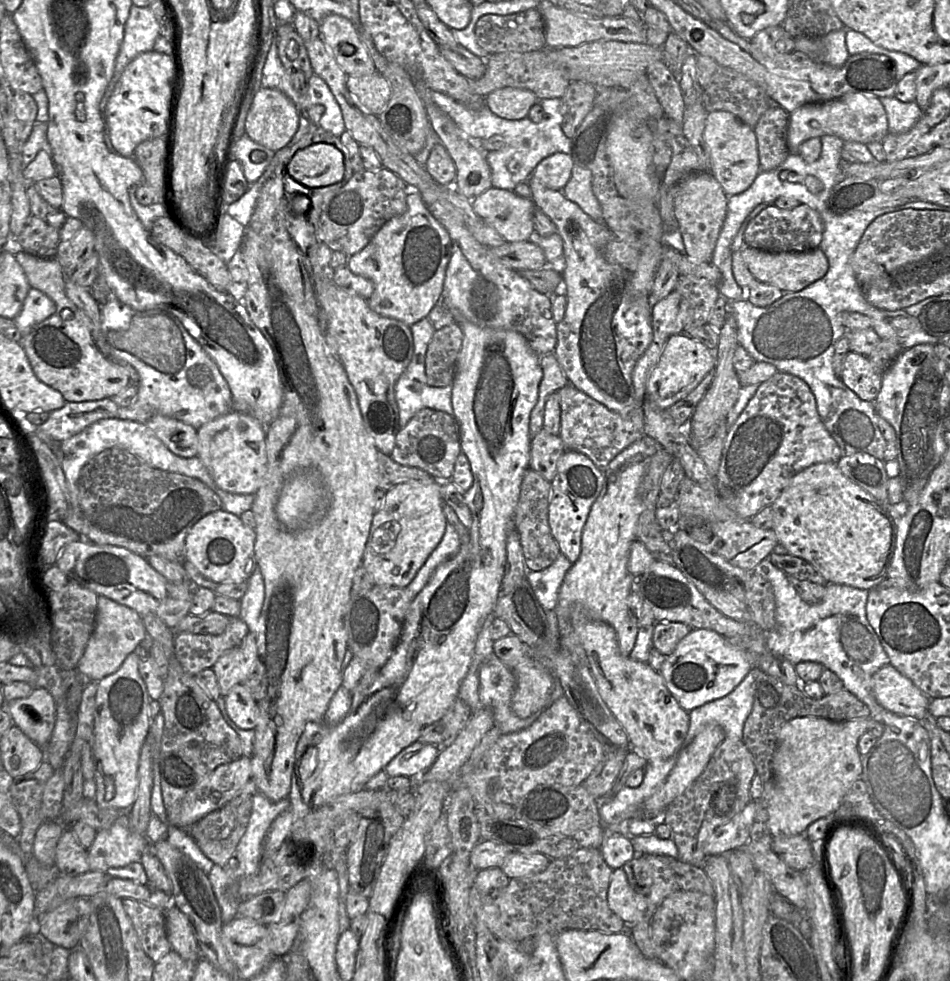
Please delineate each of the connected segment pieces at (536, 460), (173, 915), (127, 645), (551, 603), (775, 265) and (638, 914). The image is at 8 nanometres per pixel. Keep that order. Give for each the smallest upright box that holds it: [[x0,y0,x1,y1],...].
[[528,429,565,482],[165,907,203,962],[76,595,146,681],[525,553,572,614],[741,246,829,292],[607,868,646,924]]

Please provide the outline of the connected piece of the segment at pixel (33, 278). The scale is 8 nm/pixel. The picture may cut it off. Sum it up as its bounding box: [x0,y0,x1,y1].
[15,252,75,315]

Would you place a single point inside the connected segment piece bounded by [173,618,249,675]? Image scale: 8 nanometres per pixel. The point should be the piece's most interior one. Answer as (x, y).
(195, 652)

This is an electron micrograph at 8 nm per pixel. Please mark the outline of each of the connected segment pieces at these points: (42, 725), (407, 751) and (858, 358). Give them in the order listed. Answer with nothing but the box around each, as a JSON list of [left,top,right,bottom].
[[6,688,56,747],[383,741,440,778],[840,351,882,402]]

